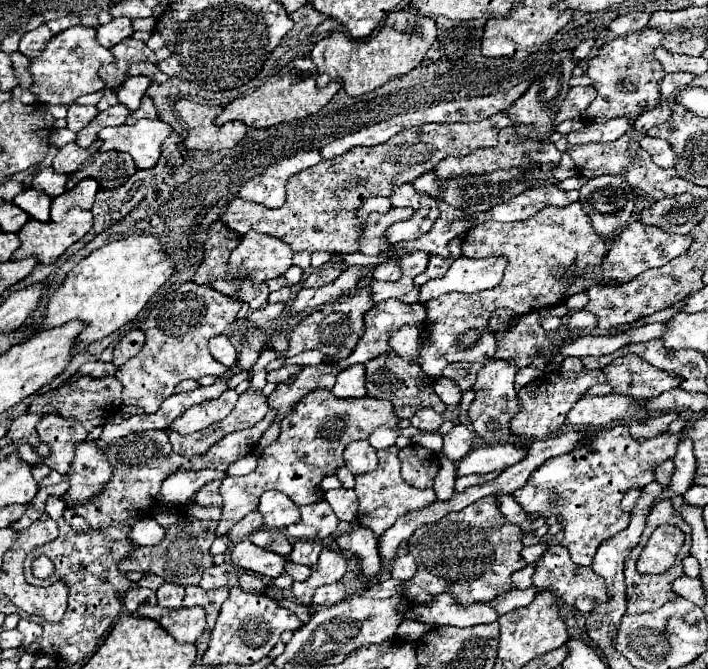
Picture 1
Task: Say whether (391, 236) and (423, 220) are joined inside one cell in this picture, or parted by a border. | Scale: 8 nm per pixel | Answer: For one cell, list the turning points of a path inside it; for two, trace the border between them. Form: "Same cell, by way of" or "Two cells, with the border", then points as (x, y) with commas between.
Same cell, by way of (407, 230)

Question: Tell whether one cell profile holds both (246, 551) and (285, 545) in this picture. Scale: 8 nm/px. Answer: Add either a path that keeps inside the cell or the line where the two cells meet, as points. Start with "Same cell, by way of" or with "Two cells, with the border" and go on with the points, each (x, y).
Two cells, with the border (248, 539), (253, 544), (265, 548), (265, 550), (270, 550), (287, 558)

